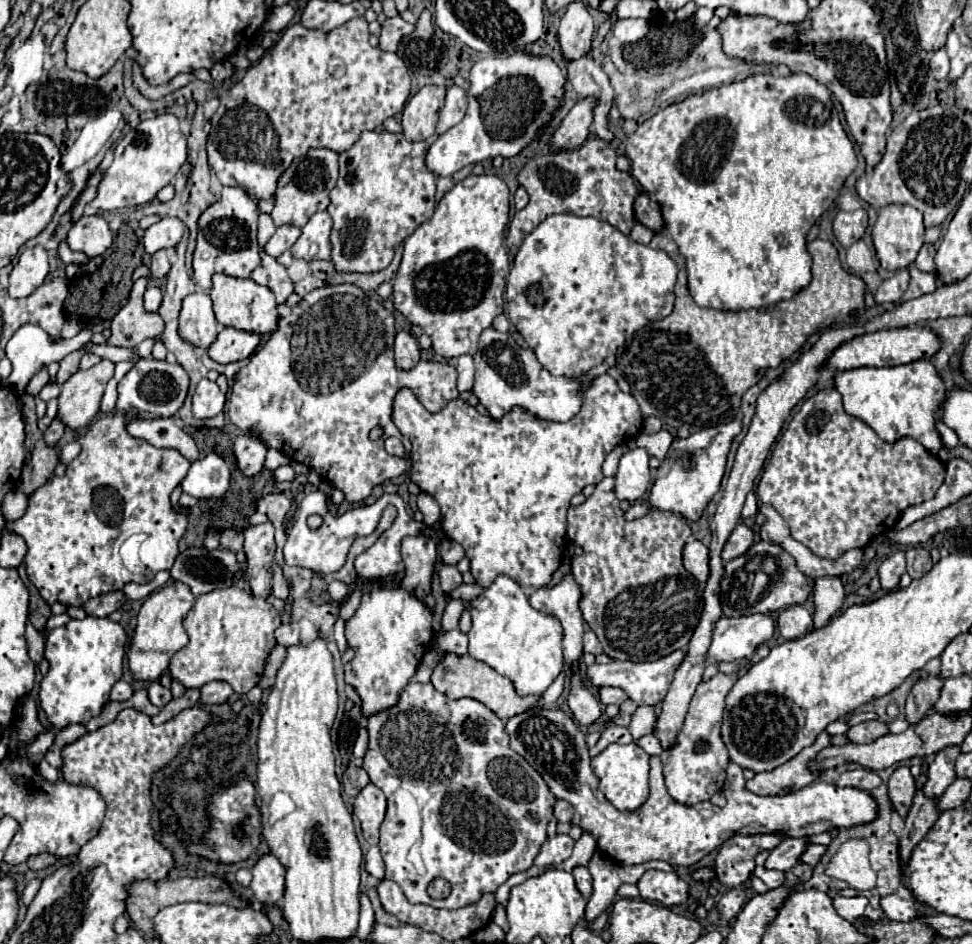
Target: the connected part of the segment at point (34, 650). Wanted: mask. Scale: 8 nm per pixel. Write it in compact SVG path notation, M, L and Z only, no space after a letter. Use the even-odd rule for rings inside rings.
M31 622L27 624L25 640L27 640L27 646L29 646L29 656L31 656L31 660L33 660L35 664L39 664L39 662L41 662L41 658L43 658L45 642L43 642L43 634L41 634L41 632L37 632L37 630L33 628L33 624L31 624Z

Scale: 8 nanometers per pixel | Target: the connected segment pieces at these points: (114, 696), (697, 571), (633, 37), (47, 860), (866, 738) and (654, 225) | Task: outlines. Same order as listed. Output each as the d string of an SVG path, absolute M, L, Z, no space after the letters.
M119 680L115 686L113 686L113 690L111 690L111 700L113 702L125 702L125 700L129 700L133 696L133 688L127 684L127 682L123 682L123 680Z
M689 540L685 544L683 564L699 582L707 582L707 578L709 578L709 550L703 542Z
M643 18L637 20L617 20L613 24L613 36L619 42L639 42L649 30L649 22Z
M37 854L37 856L33 856L33 858L27 860L27 864L29 864L31 870L41 870L41 868L51 866L55 862L57 862L57 858L53 854Z
M871 720L871 722L851 726L851 730L847 732L847 738L855 744L869 744L869 742L875 742L877 738L881 738L885 734L889 734L887 724L881 720Z
M639 194L635 200L635 218L639 224L647 226L653 232L661 232L663 230L663 216L661 216L661 208L657 206L657 202L653 202L647 194Z

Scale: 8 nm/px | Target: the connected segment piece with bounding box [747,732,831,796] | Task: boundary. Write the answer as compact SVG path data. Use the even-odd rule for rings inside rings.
M821 732L813 746L803 748L795 758L777 766L775 770L755 774L755 778L747 782L747 788L759 796L777 796L785 792L795 792L819 780L819 772L809 770L809 762L829 744L831 744L831 736L827 732Z

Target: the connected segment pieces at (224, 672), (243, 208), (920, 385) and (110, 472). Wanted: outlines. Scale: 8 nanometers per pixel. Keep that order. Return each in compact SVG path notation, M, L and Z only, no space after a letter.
M233 586L203 594L183 620L189 644L171 658L171 678L179 680L185 688L201 688L207 682L225 680L237 694L245 694L263 674L265 660L277 644L273 636L277 626L281 626L279 610L265 598L257 598Z
M223 188L219 202L211 204L199 218L197 248L193 254L195 282L211 290L211 276L221 272L235 278L249 278L251 272L261 264L257 246L257 214L259 206L241 188Z
M915 360L887 368L853 368L835 374L835 388L843 396L845 412L867 422L885 442L893 444L901 438L913 438L931 454L937 454L943 444L935 428L935 412L947 398L947 388L931 360Z
M113 414L95 420L79 438L83 450L67 466L67 474L63 478L53 476L29 498L27 512L15 522L7 522L7 528L23 536L27 542L27 574L47 604L65 602L69 606L83 606L97 594L123 590L127 582L133 582L133 574L123 566L119 556L121 544L133 534L143 532L151 536L155 548L155 572L169 570L179 554L179 540L187 530L187 516L173 510L169 496L173 488L185 478L189 460L183 458L177 450L155 448L145 440L129 436L125 430L127 420L129 416L125 414Z

